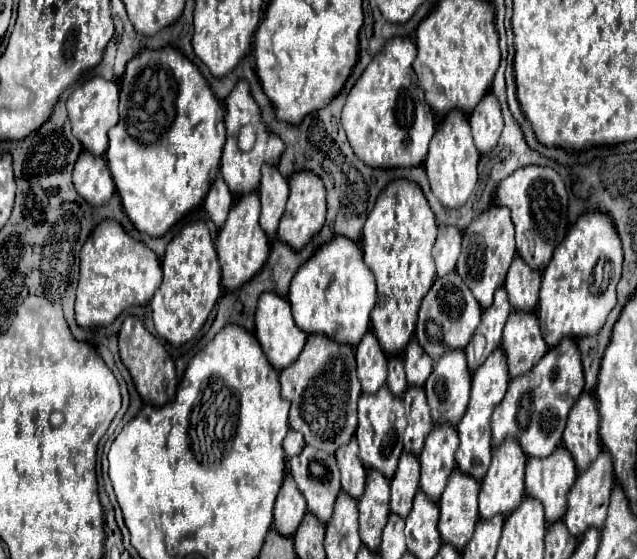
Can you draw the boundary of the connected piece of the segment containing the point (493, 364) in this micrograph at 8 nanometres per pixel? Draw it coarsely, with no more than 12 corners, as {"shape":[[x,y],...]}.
{"shape":[[497,350],[473,374],[457,424],[457,468],[479,482],[491,460],[491,414],[509,384]]}

